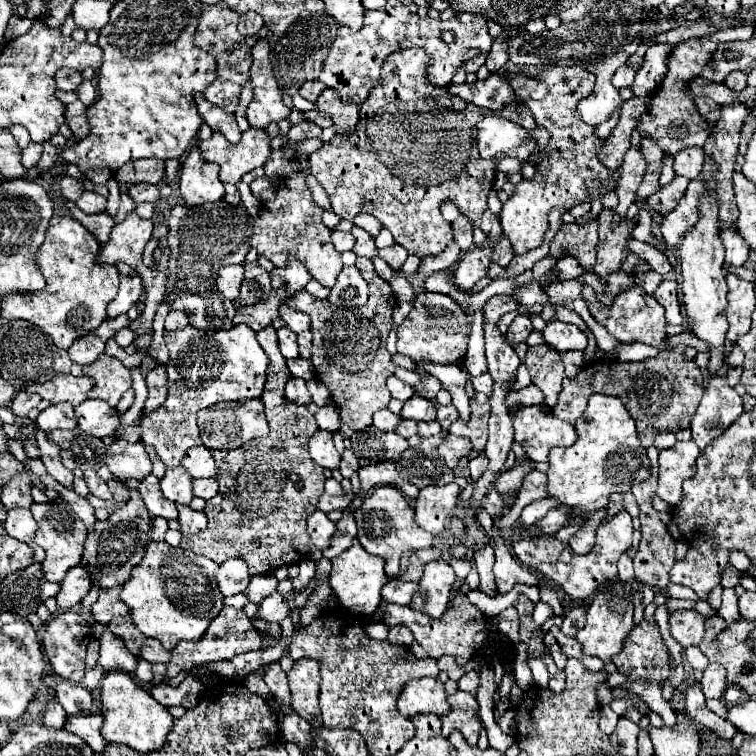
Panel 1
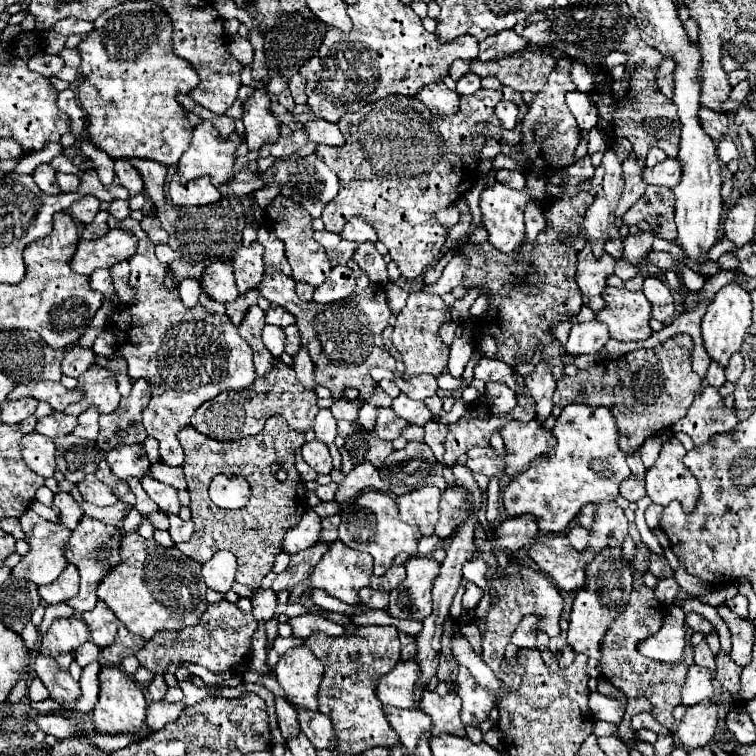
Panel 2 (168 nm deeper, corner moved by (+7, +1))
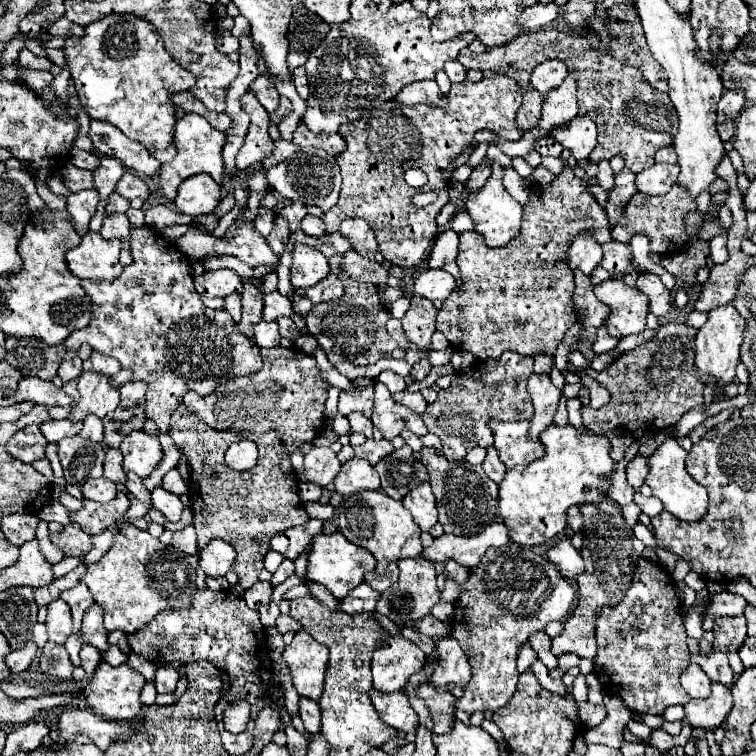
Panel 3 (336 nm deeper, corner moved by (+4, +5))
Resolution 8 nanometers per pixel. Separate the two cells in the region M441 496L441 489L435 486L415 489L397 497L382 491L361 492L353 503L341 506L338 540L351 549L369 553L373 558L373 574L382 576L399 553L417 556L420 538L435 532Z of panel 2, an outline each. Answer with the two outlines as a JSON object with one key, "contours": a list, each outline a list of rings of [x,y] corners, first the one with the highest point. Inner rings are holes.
{"contours":[[[[427,486],[395,497],[399,508],[400,521],[416,526],[422,536],[432,535],[439,519],[441,496],[441,489],[435,486]]],[[[364,491],[353,503],[341,506],[341,521],[338,540],[351,549],[369,553],[373,558],[373,574],[382,576],[393,564],[399,553],[417,556],[417,545],[422,533],[416,526],[403,523],[399,518],[399,508],[391,493]]]]}

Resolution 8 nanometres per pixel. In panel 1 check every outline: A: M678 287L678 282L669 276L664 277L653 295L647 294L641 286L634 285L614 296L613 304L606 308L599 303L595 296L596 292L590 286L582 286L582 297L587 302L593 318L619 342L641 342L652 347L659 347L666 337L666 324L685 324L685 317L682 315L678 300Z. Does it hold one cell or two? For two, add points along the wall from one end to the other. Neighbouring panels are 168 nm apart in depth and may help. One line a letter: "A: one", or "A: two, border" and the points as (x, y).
A: two, border (653, 295), (654, 299), (663, 309), (665, 320), (668, 323)

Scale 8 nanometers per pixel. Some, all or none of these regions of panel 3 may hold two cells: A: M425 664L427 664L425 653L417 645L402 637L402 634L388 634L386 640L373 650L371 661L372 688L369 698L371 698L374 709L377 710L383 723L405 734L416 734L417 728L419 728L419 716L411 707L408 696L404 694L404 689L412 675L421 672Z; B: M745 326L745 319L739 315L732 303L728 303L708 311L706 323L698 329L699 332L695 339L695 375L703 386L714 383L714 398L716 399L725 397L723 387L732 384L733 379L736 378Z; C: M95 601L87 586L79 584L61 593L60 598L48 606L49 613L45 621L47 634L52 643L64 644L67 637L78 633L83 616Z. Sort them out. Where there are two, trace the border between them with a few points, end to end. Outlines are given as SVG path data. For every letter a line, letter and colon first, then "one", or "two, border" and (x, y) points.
A: two, border (372, 688), (374, 687), (382, 692), (403, 691)
B: one
C: two, border (59, 598), (69, 607), (72, 630), (74, 632)

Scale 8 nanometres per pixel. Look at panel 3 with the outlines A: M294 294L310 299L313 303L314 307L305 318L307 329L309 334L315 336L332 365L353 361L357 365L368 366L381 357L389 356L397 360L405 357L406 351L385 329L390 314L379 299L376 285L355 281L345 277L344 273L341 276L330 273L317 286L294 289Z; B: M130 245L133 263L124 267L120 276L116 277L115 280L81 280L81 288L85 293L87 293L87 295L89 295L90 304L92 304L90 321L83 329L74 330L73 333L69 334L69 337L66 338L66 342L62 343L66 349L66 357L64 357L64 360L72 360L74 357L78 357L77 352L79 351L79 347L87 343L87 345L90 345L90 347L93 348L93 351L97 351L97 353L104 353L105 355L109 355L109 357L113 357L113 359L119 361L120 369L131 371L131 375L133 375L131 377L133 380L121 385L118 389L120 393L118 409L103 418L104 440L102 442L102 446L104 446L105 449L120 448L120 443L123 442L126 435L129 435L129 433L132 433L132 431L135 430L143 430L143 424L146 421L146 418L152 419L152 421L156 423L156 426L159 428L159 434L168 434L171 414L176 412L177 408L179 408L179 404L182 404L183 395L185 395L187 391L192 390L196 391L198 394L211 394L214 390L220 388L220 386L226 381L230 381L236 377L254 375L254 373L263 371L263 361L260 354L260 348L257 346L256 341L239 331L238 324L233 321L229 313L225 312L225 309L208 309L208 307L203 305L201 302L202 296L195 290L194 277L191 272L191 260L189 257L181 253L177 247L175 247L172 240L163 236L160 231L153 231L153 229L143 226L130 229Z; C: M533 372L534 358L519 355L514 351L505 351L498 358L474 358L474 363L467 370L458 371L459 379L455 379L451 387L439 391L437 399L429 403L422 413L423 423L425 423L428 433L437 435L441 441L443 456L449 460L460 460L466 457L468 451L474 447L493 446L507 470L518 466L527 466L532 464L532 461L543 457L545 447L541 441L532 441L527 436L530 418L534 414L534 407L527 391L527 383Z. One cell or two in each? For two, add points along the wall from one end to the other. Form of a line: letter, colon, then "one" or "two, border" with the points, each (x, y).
A: two, border (340, 276), (339, 280), (343, 284), (343, 294), (335, 299), (324, 301), (314, 306)
B: two, border (132, 380), (140, 380), (145, 385), (144, 413), (146, 417)
C: two, border (529, 420), (494, 421), (490, 425), (493, 434), (492, 445)

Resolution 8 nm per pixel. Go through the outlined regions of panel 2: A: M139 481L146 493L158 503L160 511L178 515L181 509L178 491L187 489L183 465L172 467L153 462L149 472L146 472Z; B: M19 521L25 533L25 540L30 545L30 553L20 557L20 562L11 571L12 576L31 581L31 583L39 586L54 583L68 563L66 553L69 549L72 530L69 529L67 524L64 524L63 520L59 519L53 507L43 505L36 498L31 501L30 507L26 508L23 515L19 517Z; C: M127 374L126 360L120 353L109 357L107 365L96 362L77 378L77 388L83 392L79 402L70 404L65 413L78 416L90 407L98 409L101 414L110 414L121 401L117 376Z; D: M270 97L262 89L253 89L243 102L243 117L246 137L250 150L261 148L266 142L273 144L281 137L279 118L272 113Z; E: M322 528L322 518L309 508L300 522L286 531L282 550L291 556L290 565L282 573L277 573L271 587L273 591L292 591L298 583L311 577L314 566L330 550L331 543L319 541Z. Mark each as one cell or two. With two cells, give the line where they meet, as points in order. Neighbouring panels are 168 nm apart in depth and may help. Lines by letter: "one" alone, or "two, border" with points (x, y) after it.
A: two, border (148, 473), (155, 479), (169, 484), (178, 490)
B: two, border (28, 508), (49, 520), (59, 520)
C: one
D: one
E: two, border (318, 539), (309, 547), (290, 555)

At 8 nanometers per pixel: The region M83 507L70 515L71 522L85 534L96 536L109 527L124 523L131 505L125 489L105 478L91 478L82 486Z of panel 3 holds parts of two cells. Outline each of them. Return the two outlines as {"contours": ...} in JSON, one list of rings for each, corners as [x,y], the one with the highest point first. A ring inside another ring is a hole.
{"contours":[[[[91,478],[82,486],[84,499],[90,499],[98,503],[107,503],[118,495],[119,485],[105,478]]],[[[119,488],[115,499],[107,503],[98,503],[82,499],[83,507],[70,515],[71,522],[83,529],[85,534],[96,536],[104,533],[109,527],[124,523],[125,513],[131,505],[125,489]]]]}

